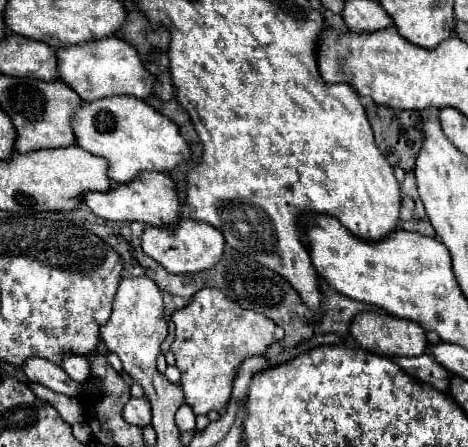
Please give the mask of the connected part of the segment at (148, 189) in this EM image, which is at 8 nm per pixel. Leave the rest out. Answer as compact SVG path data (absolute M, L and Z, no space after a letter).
M150 171L138 175L134 183L112 183L110 191L88 191L82 195L82 203L88 205L98 217L110 221L140 221L144 225L176 225L180 217L180 201L174 187L174 181L166 173Z

